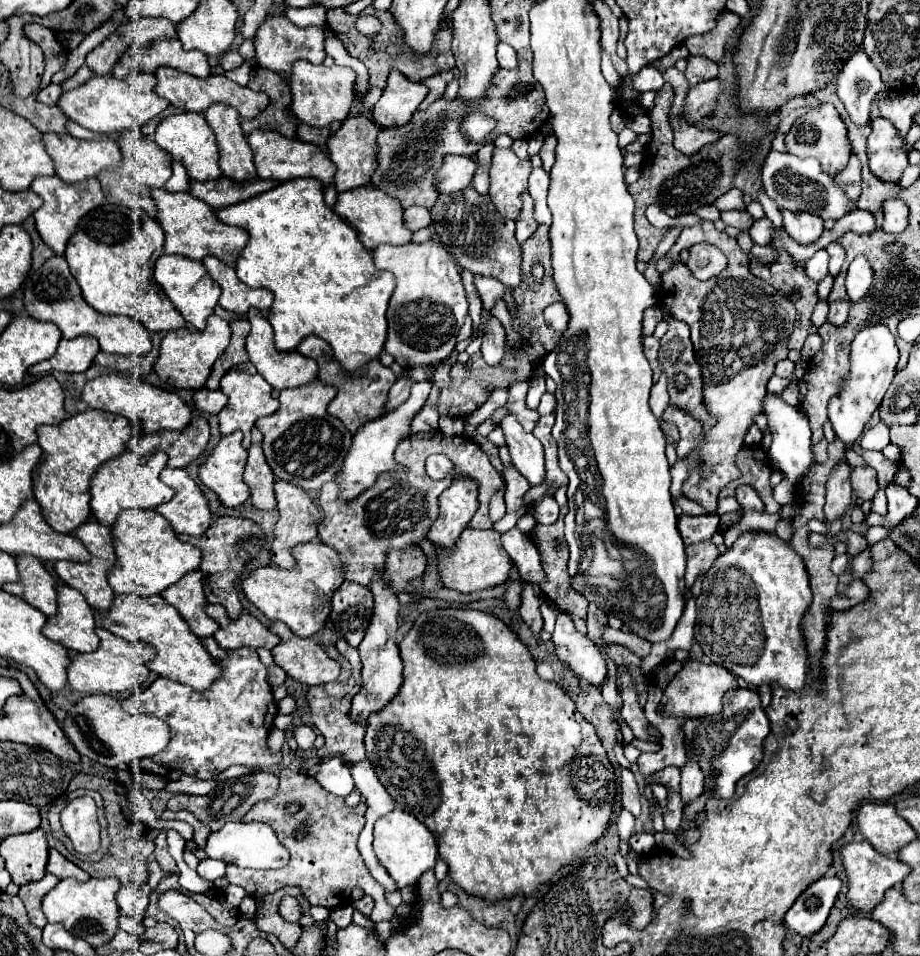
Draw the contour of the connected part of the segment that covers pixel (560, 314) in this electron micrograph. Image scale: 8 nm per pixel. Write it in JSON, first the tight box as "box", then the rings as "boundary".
{"box":[543,301,569,333],"boundary":[[[561,301],[549,305],[549,309],[545,309],[543,317],[545,317],[545,323],[547,323],[553,331],[559,331],[559,333],[565,331],[565,323],[569,323],[567,313],[565,313],[565,305],[561,305]]]}

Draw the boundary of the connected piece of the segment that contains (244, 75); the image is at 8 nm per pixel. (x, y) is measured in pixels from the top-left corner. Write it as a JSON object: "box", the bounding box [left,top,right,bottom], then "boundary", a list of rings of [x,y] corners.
{"box":[225,58,257,85],"boundary":[[[256,58],[245,61],[244,64],[239,67],[239,69],[233,69],[233,71],[225,71],[225,77],[227,79],[231,79],[231,81],[235,81],[235,83],[239,83],[239,85],[247,85],[247,81],[249,81],[249,73],[250,70],[257,64]]]}

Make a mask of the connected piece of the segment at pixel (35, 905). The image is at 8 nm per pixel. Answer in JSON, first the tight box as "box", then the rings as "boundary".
{"box":[19,873,59,927],"boundary":[[[45,873],[45,877],[41,881],[35,881],[35,883],[27,883],[19,889],[19,897],[21,901],[25,903],[25,909],[27,909],[27,915],[29,915],[29,921],[35,925],[35,927],[45,927],[47,921],[45,921],[45,915],[41,911],[41,899],[59,883],[57,877],[53,877],[51,873]]]}

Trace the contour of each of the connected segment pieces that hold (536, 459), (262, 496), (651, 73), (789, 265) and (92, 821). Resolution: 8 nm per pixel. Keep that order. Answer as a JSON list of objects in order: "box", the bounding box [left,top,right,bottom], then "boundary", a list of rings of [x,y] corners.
[{"box":[501,415,545,487],"boundary":[[[507,415],[501,421],[501,429],[505,433],[515,469],[529,481],[531,487],[541,485],[545,481],[545,461],[541,441],[535,435],[527,433],[513,415]]]},{"box":[243,427,275,509],"boundary":[[[257,427],[251,429],[251,447],[249,447],[249,459],[245,465],[243,481],[251,489],[251,503],[257,509],[275,509],[275,493],[273,493],[273,471],[269,469],[263,449],[261,449],[261,431]]]},{"box":[631,65,663,93],"boundary":[[[645,65],[637,75],[631,77],[631,87],[637,91],[637,93],[643,93],[643,91],[657,91],[661,89],[663,85],[663,75],[651,67],[651,65]]]},{"box":[751,251,819,349],"boundary":[[[781,251],[777,261],[771,265],[761,265],[757,261],[751,261],[751,273],[767,281],[769,285],[773,285],[779,293],[783,293],[795,305],[797,321],[789,337],[789,349],[801,349],[809,335],[807,327],[811,323],[813,307],[819,301],[817,283],[805,275],[801,265],[793,263],[791,257]]]},{"box":[61,795,99,855],"boundary":[[[89,795],[71,801],[61,811],[63,831],[71,839],[75,851],[83,855],[99,849],[99,823],[95,811],[95,801]]]}]

